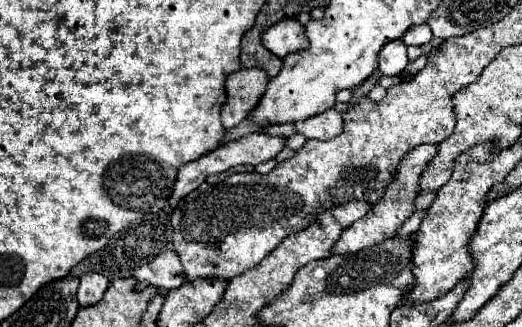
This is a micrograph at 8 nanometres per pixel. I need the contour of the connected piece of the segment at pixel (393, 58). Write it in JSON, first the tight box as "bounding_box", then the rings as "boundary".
{"bounding_box":[379,40,407,76],"boundary":[[[401,40],[385,44],[379,52],[379,70],[383,76],[401,76],[407,62],[407,46],[403,46]]]}

